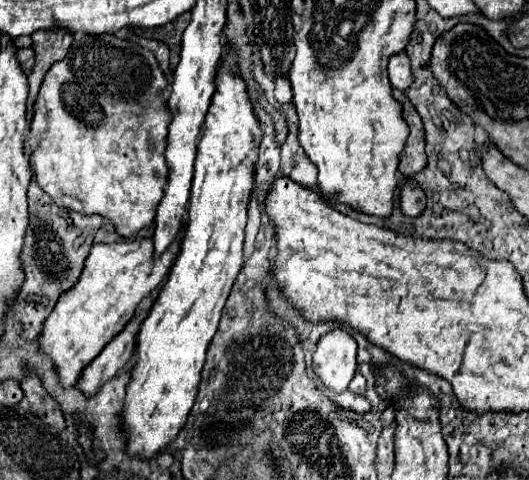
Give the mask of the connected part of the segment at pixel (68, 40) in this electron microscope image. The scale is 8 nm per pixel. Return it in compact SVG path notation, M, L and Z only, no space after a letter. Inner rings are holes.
M40 29L40 31L32 33L32 47L36 51L36 65L34 65L34 69L32 69L30 77L28 77L28 85L30 85L28 121L32 119L32 105L34 105L34 99L38 95L40 85L42 85L44 75L48 73L48 69L56 61L60 61L60 59L66 57L70 45L72 45L72 33L68 33L66 29L50 29L50 31Z

